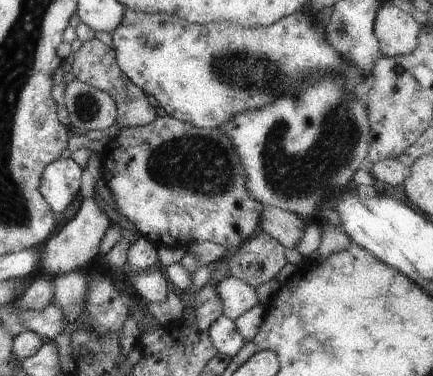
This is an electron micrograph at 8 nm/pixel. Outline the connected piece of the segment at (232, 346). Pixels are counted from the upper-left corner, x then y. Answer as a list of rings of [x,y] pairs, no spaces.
[[[220,315],[208,327],[212,346],[218,353],[233,357],[243,345],[243,338],[238,332],[235,321]]]

